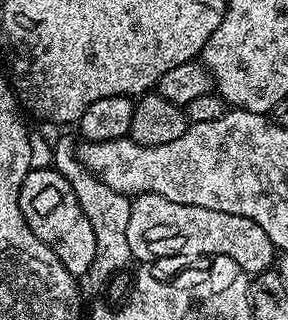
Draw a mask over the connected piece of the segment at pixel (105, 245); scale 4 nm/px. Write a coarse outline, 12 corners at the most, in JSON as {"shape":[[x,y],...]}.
{"shape":[[55,141],[52,168],[71,183],[95,233],[83,278],[97,293],[133,261],[130,198],[107,187]]}

